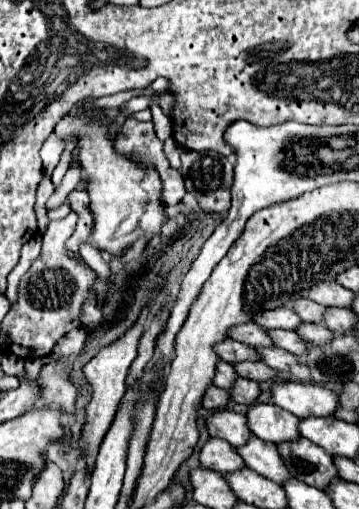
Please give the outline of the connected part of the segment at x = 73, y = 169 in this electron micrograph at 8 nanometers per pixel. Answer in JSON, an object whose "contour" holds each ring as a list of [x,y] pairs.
{"contour":[[[74,151],[71,166],[66,172],[61,185],[55,190],[55,194],[51,196],[51,200],[48,200],[47,208],[55,208],[60,205],[66,199],[66,196],[77,187],[81,178],[81,168],[79,166],[77,152]]]}

